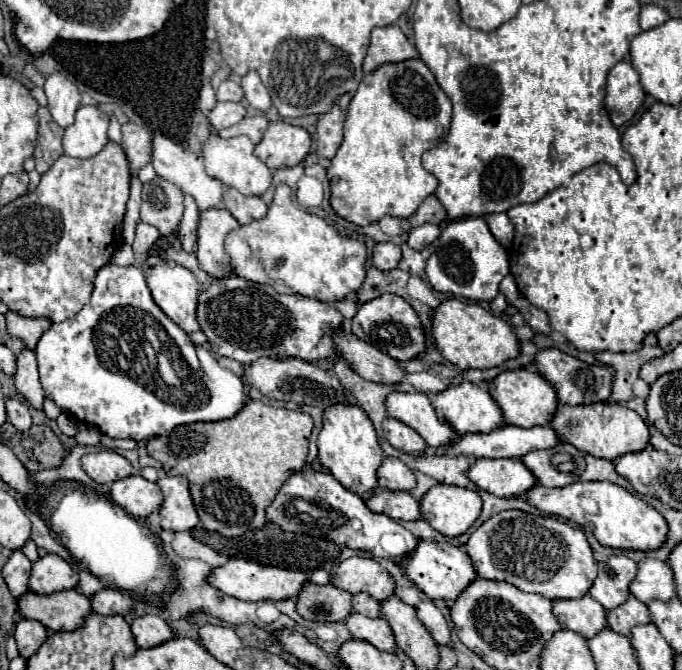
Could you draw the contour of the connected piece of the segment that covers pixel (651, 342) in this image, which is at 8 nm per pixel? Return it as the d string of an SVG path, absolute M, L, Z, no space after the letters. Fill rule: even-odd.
M650 333L644 339L644 347L640 351L634 351L634 353L610 353L610 351L596 353L596 359L600 363L610 365L616 371L614 391L612 391L612 397L608 399L608 405L624 405L624 403L628 403L634 397L632 395L632 385L638 379L640 367L644 363L648 363L650 359L656 359L660 355L664 355L664 351L658 345L658 339L656 339L654 333Z

